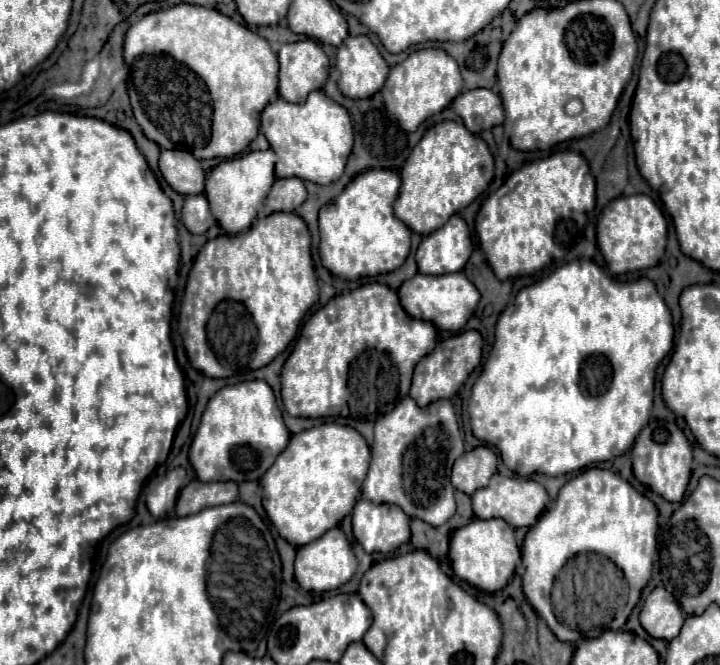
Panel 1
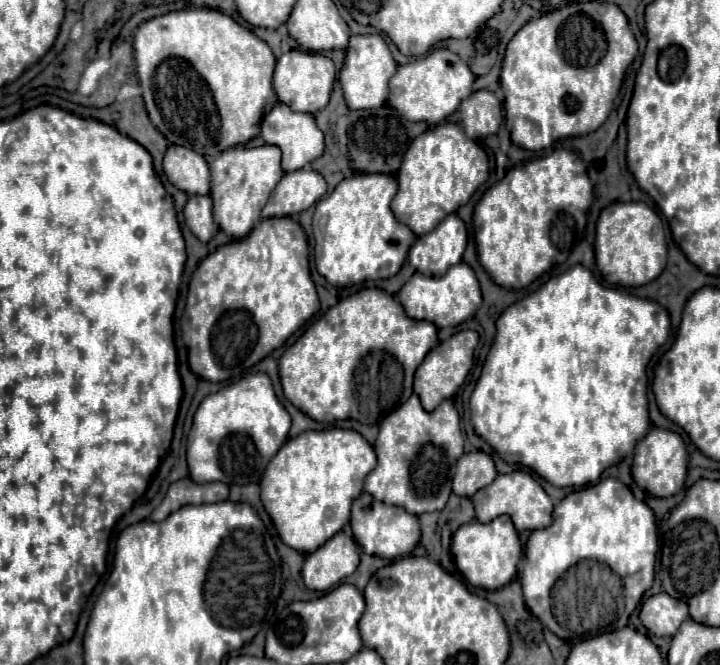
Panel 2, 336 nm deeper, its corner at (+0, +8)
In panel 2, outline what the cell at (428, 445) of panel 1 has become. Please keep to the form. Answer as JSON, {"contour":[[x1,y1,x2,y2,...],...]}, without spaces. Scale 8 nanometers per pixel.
{"contour":[[416,394,380,422,380,434,374,442,378,466,366,476,364,490,376,500,400,506,412,514,442,510,452,494,452,476,456,460,464,452,460,416,450,400,436,410,426,412]]}

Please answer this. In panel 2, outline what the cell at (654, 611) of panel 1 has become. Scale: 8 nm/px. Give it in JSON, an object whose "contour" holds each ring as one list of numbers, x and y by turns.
{"contour":[[666,592,650,596,640,610,642,624,656,636,674,636,688,618,688,606]]}

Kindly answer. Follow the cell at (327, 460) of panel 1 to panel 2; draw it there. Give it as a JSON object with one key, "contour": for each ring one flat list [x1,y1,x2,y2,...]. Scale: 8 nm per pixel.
{"contour":[[344,428,308,430,290,438,270,460,262,480,262,504,284,544,310,554,330,540,350,520,350,506,364,488,364,478,376,466,374,448,356,432]]}

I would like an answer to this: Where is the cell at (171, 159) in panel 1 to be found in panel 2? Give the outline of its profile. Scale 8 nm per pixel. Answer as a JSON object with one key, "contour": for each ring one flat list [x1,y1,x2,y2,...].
{"contour":[[168,146,164,172,168,180,186,194,208,194,210,170,202,154,184,146]]}

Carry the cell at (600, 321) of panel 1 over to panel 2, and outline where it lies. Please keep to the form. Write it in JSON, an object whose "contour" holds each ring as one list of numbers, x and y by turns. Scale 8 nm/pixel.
{"contour":[[582,264,572,266,564,274,552,276,540,290,532,292,530,296,514,302,504,310,504,314,496,320,496,338,494,344,486,356,486,362,482,366,482,374,478,378,478,384,470,396,470,412,472,412,472,426,478,436,482,436,506,462,512,464,522,464,532,468,538,476,548,480,552,486,566,488,566,486,586,486,586,484,596,484,600,474,620,462,624,456,634,452,636,442,644,432,650,428,650,418,648,418,648,376,646,376,646,364,652,358,652,354,662,346,668,338,670,332,670,316,664,306,660,306,654,300,638,298,634,294,616,290,616,288,606,288,602,286,594,274,584,268]]}

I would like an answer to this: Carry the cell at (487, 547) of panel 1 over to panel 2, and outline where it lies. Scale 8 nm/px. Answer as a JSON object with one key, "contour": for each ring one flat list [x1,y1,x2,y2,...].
{"contour":[[498,516,488,524,482,524,478,520,462,524,452,536,452,554,458,570,472,586,496,590,512,582,516,576,516,568,522,558,522,544,512,520,508,516]]}

